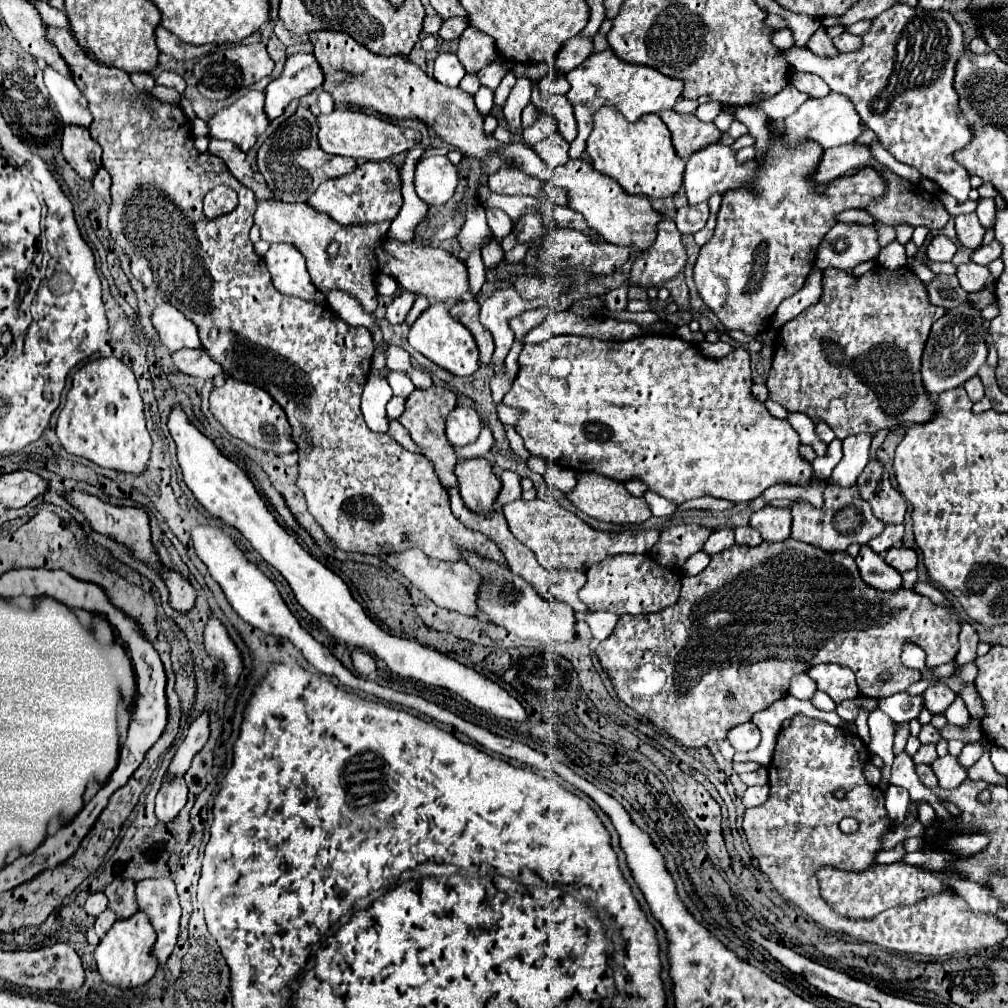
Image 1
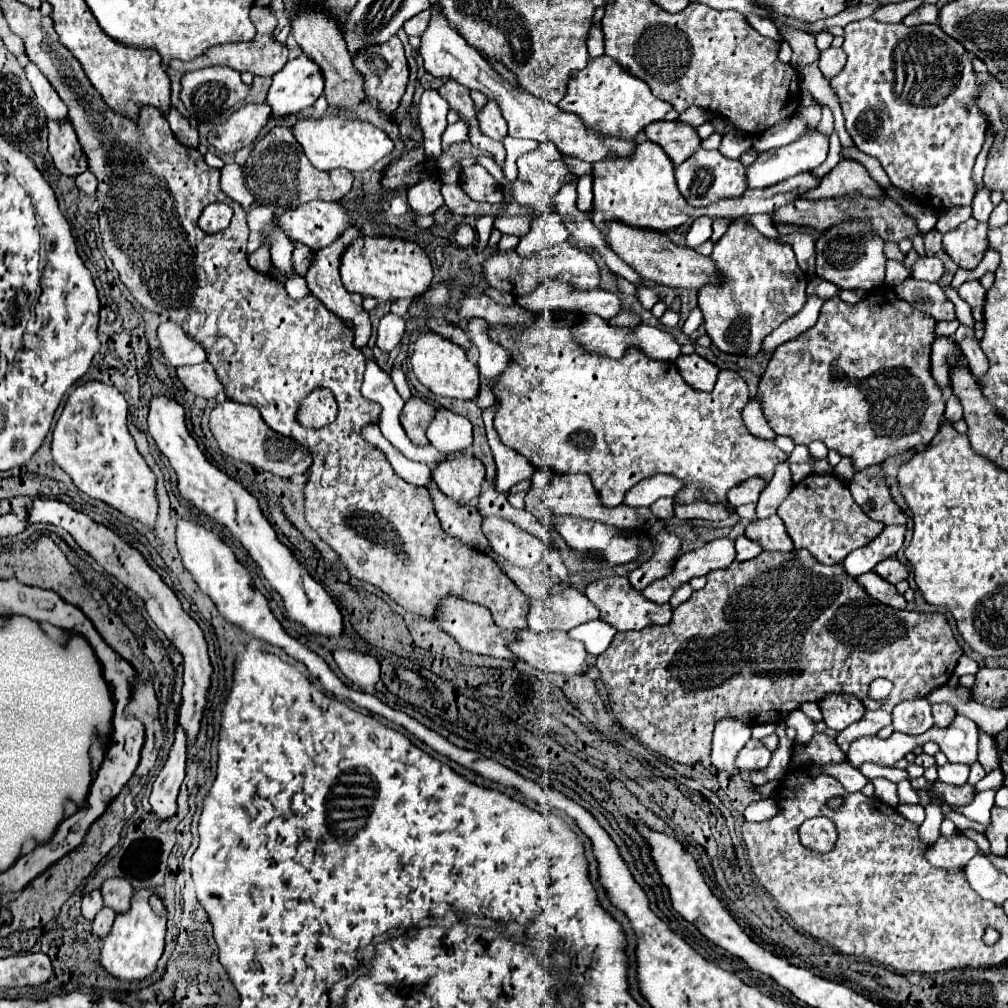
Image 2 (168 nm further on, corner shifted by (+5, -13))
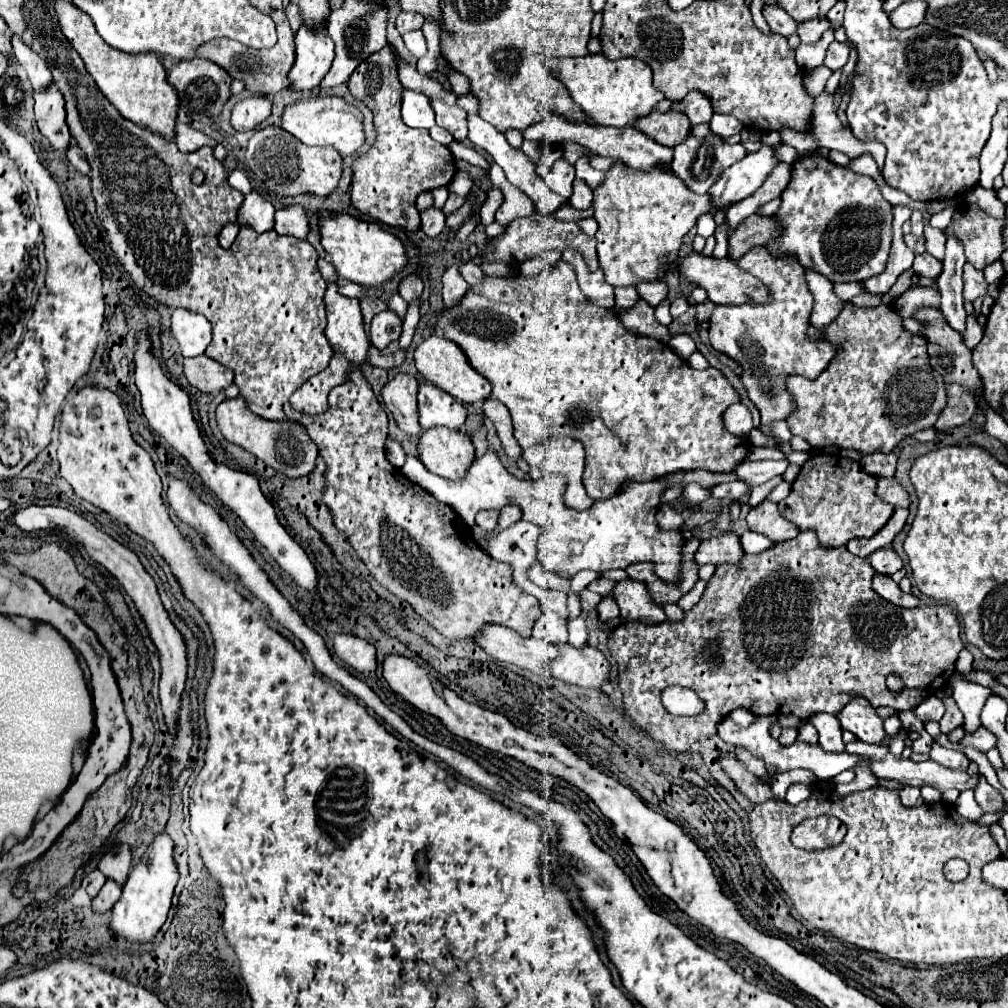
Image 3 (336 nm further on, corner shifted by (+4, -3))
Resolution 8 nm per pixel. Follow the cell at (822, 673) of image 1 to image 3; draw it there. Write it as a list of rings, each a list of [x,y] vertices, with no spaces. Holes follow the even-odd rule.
[[[852,699],[852,703],[844,707],[838,719],[842,723],[842,729],[854,733],[858,741],[882,745],[886,737],[884,721],[878,717],[876,709],[866,699]]]

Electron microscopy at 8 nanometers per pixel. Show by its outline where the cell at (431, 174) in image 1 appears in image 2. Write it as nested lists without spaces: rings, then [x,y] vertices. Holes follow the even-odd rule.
[[[423,179],[415,186],[407,189],[407,203],[417,215],[433,215],[444,204],[441,195],[441,181],[423,183]]]

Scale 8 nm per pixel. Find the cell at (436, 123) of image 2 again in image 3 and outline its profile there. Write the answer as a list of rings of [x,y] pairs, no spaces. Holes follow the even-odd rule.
[[[404,91],[402,93],[402,121],[412,129],[430,129],[436,125],[434,109],[430,99],[418,91]]]

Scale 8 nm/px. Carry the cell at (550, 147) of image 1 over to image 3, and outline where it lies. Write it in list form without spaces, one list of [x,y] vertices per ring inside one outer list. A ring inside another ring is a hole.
[[[558,159],[550,171],[550,175],[546,177],[546,185],[562,195],[562,197],[570,197],[572,195],[572,181],[574,181],[574,167],[568,165],[566,159]]]

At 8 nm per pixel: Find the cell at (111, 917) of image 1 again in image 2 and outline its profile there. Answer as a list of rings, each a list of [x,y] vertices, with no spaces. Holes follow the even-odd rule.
[[[103,907],[99,913],[97,913],[97,917],[95,917],[95,921],[93,921],[93,935],[95,937],[107,937],[107,933],[111,931],[111,927],[113,927],[113,921],[115,921],[115,913],[111,911],[111,909],[107,909],[107,907]]]

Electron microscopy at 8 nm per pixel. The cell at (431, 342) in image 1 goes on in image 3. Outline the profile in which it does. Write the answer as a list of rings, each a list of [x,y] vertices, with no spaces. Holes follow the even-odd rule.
[[[430,335],[428,339],[424,339],[416,351],[414,351],[414,361],[416,361],[416,369],[436,387],[444,389],[446,393],[450,393],[454,399],[462,401],[462,403],[482,403],[484,399],[490,397],[490,383],[488,379],[484,379],[480,373],[476,373],[468,359],[464,359],[464,353],[448,339],[440,337],[440,335]]]

